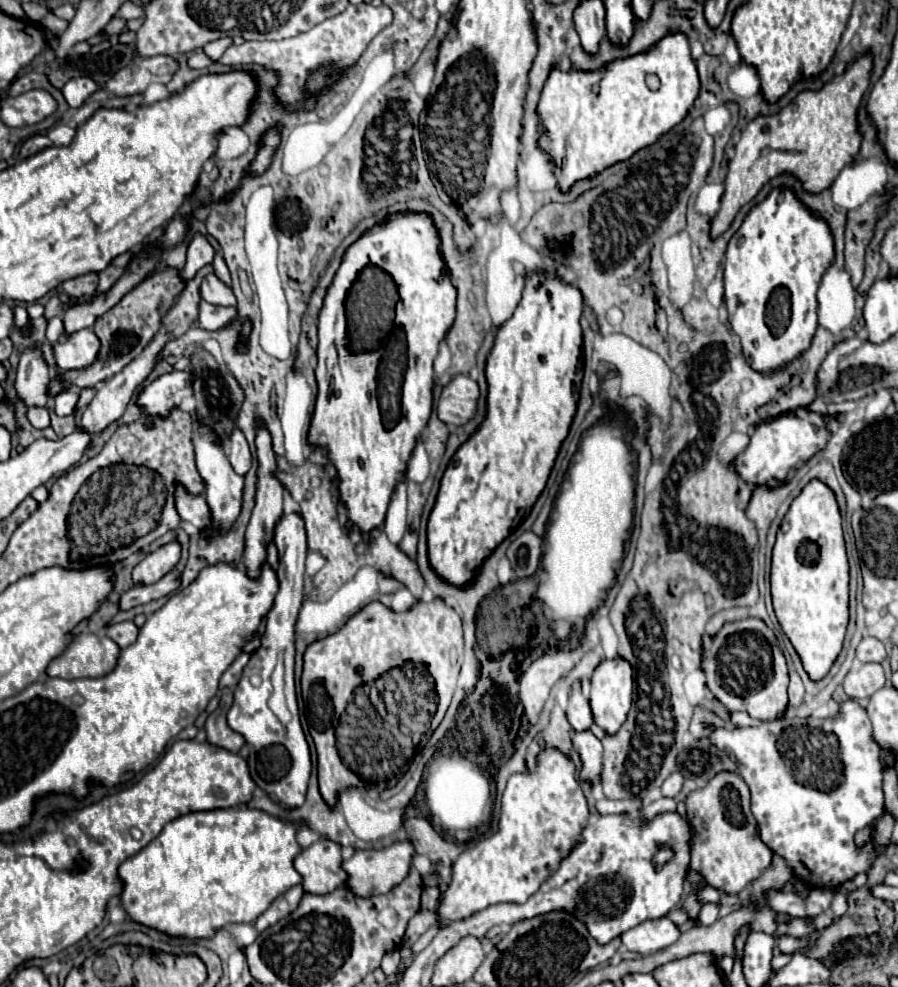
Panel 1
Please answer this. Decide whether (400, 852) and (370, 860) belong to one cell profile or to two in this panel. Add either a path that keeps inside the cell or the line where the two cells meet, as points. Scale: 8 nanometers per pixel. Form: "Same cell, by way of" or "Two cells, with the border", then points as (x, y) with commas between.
Same cell, by way of (385, 861)

